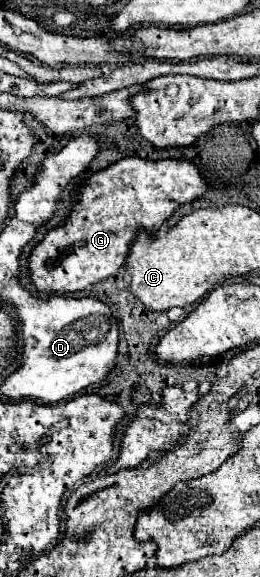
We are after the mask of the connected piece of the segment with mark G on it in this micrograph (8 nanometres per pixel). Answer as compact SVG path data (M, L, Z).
M123 158L95 172L79 190L79 202L71 218L51 230L31 252L31 280L41 292L69 294L115 274L139 230L155 234L181 204L199 200L209 182L191 160L143 160Z

